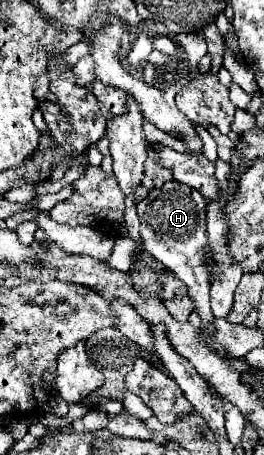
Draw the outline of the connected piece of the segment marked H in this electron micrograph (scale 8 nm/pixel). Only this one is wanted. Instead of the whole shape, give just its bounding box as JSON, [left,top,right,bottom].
[137,182,215,326]

